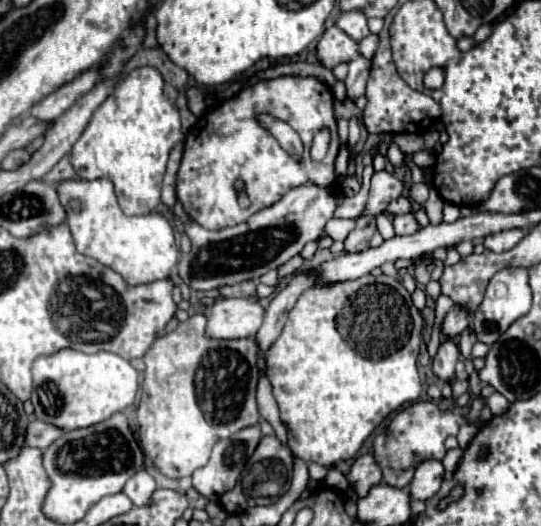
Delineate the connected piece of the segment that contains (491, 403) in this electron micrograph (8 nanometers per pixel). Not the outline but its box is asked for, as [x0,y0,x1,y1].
[487,392,509,416]

